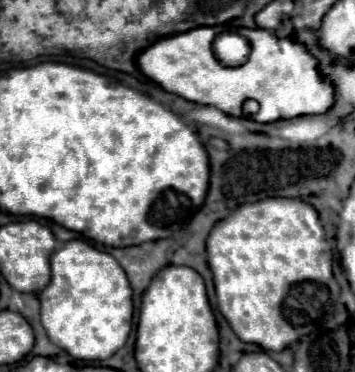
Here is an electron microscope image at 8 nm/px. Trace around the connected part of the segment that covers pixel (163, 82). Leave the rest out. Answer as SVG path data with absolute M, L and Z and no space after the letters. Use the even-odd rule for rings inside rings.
M202 26L162 38L138 56L138 66L164 90L196 104L214 106L228 116L242 116L242 102L254 98L260 102L260 110L256 114L260 124L304 114L326 114L334 106L332 82L318 70L318 60L294 36L278 36L274 30L248 28L252 54L248 56L246 64L228 68L222 66L212 54L212 32L216 30Z

